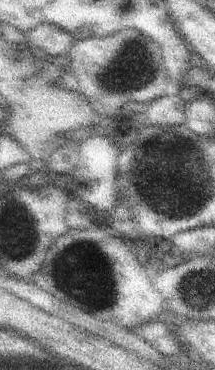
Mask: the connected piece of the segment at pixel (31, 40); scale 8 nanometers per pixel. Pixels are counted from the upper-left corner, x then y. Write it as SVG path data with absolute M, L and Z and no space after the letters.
M39 24L27 34L28 44L32 48L39 48L49 56L63 56L69 54L69 50L75 44L75 38L71 36L69 30L63 30L55 24Z

